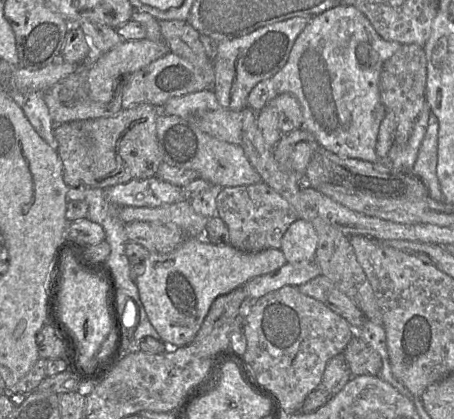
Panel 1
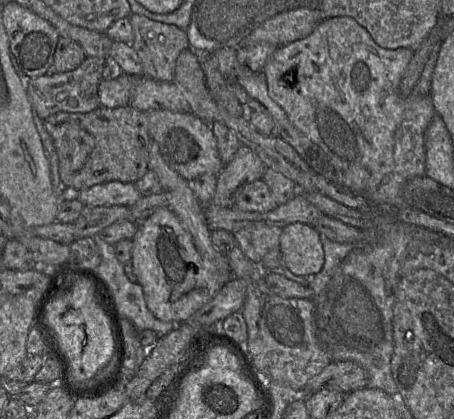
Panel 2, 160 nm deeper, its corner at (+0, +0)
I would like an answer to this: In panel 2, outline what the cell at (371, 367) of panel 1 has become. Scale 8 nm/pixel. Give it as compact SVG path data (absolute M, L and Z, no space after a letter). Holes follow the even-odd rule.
M351 361L331 362L318 375L311 378L299 396L308 395L321 390L333 389L348 394L354 390L367 386L368 376L366 371Z

